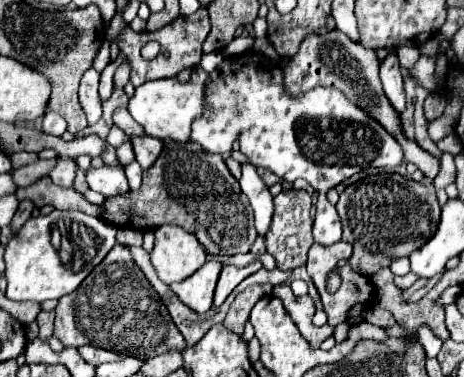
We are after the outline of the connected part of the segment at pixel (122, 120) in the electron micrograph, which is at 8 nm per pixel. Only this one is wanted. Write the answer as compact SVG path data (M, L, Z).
M116 109L113 115L113 122L120 127L129 138L145 135L144 129L130 115L127 109Z

